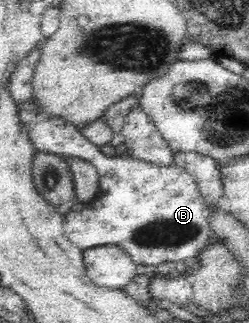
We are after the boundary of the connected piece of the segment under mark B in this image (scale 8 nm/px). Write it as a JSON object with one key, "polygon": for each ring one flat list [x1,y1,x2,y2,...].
{"polygon":[[43,116,29,127,36,152,66,155,94,163,99,172,102,194,88,202,74,203,63,214,63,231,81,249,115,244,126,250,136,264,159,265,175,262,180,266,188,257,206,250,213,230,210,209,192,173,172,163,158,166,128,155,106,156,100,147,82,135,70,122]]}

